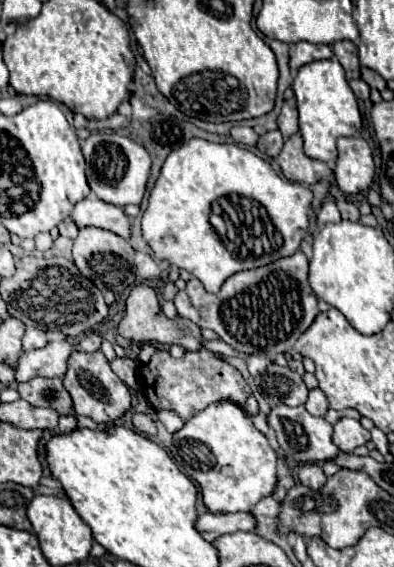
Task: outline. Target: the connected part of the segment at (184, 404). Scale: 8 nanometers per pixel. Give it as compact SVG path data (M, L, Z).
M159 349L151 357L149 363L139 365L139 375L141 375L143 387L147 387L151 381L153 391L145 391L145 397L149 399L151 407L155 411L171 409L183 421L187 421L197 411L205 409L207 405L217 403L217 401L231 401L239 407L245 407L245 401L251 395L251 389L245 383L245 379L241 377L241 373L227 359L223 359L221 355L215 355L213 351L207 351L207 349L185 351L185 355L181 359L171 357L171 353L167 349Z

